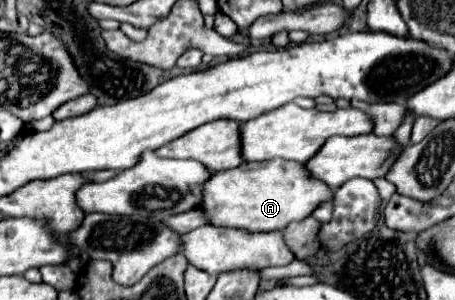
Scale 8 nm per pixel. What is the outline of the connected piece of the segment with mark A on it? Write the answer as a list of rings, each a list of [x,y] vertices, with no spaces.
[[[283,158],[243,162],[237,168],[217,172],[205,182],[203,194],[205,200],[201,208],[207,212],[213,226],[245,228],[249,232],[283,230],[287,224],[311,216],[319,204],[333,200],[333,190],[325,182],[313,178],[305,164]]]

